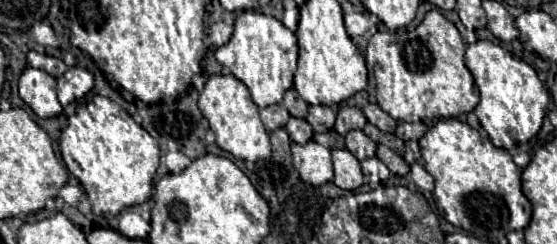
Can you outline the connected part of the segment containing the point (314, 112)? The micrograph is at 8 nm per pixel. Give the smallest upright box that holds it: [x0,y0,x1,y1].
[306,106,336,132]

